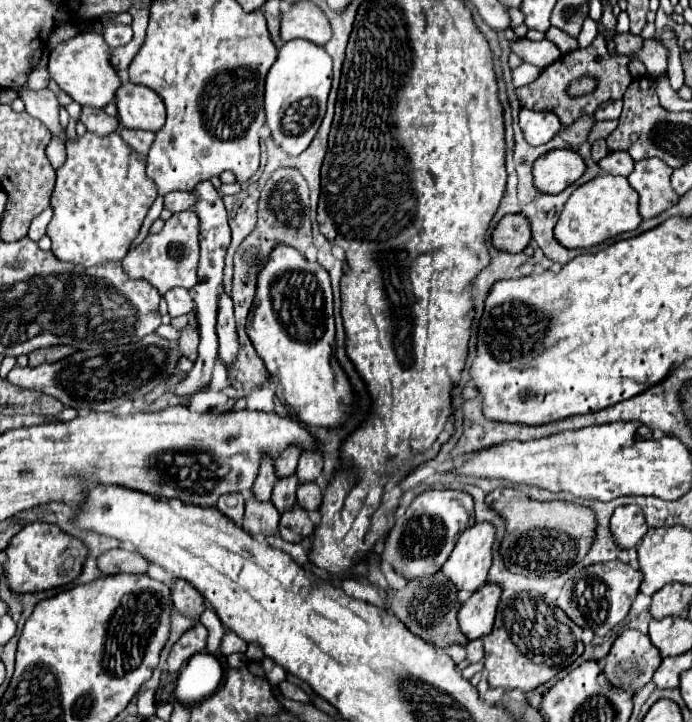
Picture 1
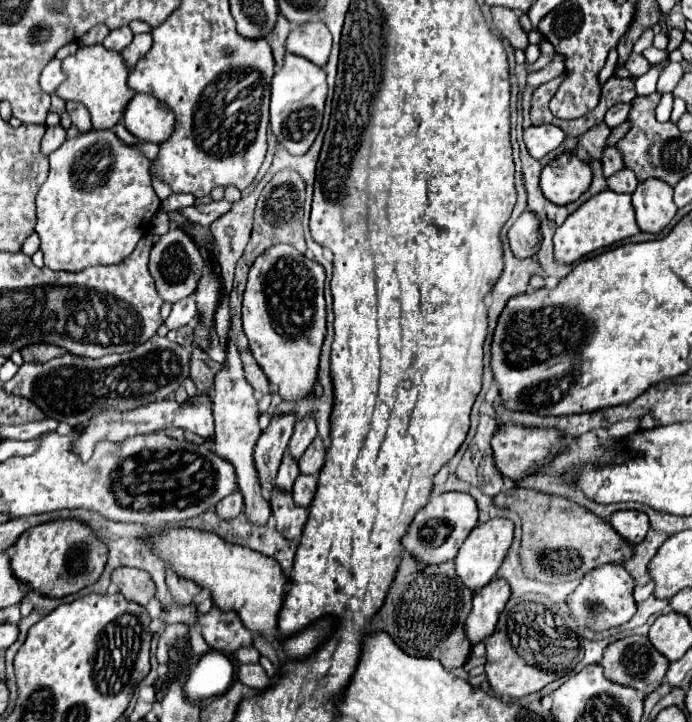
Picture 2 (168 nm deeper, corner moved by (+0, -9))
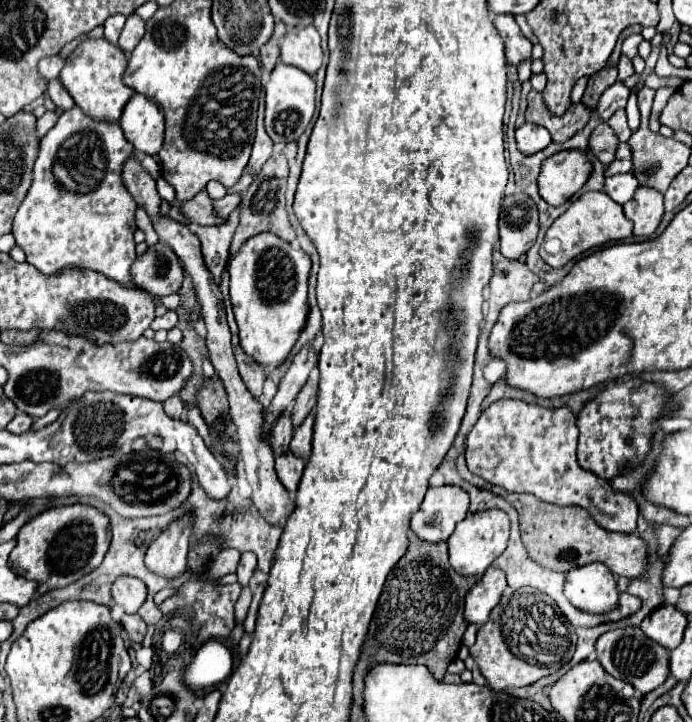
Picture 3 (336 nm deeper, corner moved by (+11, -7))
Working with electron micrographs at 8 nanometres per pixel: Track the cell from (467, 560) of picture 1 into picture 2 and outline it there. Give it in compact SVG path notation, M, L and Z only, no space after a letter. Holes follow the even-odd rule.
M495 518L495 520L489 520L485 524L477 524L471 530L471 534L463 542L463 546L459 548L459 554L455 558L457 576L463 580L463 584L469 590L477 592L495 578L495 572L501 566L501 562L503 562L503 558L505 558L505 554L509 550L511 540L513 540L513 526L505 518Z

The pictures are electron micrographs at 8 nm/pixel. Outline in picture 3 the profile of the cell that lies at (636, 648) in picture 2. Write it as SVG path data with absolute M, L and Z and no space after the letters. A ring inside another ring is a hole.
M636 626L616 628L602 634L596 640L596 654L598 654L598 662L604 666L608 674L636 688L638 698L644 698L648 692L656 690L660 684L664 684L664 680L670 674L670 650L644 636L644 632Z

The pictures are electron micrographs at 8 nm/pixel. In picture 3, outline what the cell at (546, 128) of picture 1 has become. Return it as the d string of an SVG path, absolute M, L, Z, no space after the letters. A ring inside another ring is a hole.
M524 124L516 130L516 144L518 144L518 150L526 156L530 154L536 154L540 150L544 150L548 144L552 142L550 134L546 128L542 126L536 126L536 124Z

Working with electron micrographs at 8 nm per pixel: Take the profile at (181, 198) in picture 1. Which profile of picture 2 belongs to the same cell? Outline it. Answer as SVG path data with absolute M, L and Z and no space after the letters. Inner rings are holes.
M219 200L219 202L211 202L211 204L199 204L199 206L187 206L177 210L185 220L189 220L191 224L197 226L209 226L213 220L217 220L223 212L227 212L231 208L231 204L227 200Z

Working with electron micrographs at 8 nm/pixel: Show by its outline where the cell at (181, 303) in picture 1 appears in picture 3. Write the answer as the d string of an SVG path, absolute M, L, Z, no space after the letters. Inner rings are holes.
M168 310L164 316L154 318L154 322L152 322L150 328L152 328L152 330L172 330L176 324L178 324L176 312L174 312L174 310Z

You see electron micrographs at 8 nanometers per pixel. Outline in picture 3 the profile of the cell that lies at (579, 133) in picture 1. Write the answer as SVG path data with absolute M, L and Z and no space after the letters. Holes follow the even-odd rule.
M602 122L594 132L592 132L592 138L590 138L590 150L596 154L596 158L608 166L614 156L616 156L616 148L618 148L618 138L614 134L614 130Z

